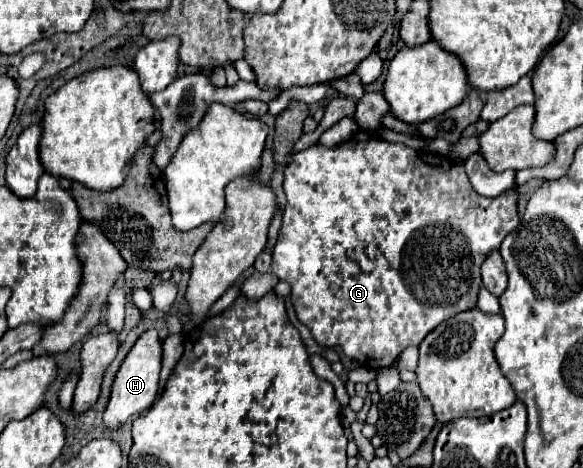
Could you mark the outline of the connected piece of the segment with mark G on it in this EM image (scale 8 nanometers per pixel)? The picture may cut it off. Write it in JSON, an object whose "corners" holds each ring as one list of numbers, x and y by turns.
{"corners":[[355,132,349,140,335,148,325,148,321,144,309,146,307,150,301,150,293,156,293,160,285,168,285,182,283,190,287,196,285,212,283,212,283,222,281,230,273,248,273,264,271,272,277,274,281,280,291,284,291,298,293,306,297,312,297,318,311,330,313,338,317,344,327,346,327,348,341,348,347,358,357,360,365,368,381,370,387,366,393,366,393,362,399,358,399,354,407,346,419,346,423,338,437,328,441,322,447,318,471,310,477,306,477,294,481,288,481,264,489,256,491,250,499,250,503,238,519,224,519,212,517,212,517,202,519,202,519,192,517,188,505,190,497,198,483,198,475,194,465,168,461,164,455,164,447,160,445,156,437,154,427,154,413,150,405,144,393,144,379,140,379,136,369,134,369,132]]}

